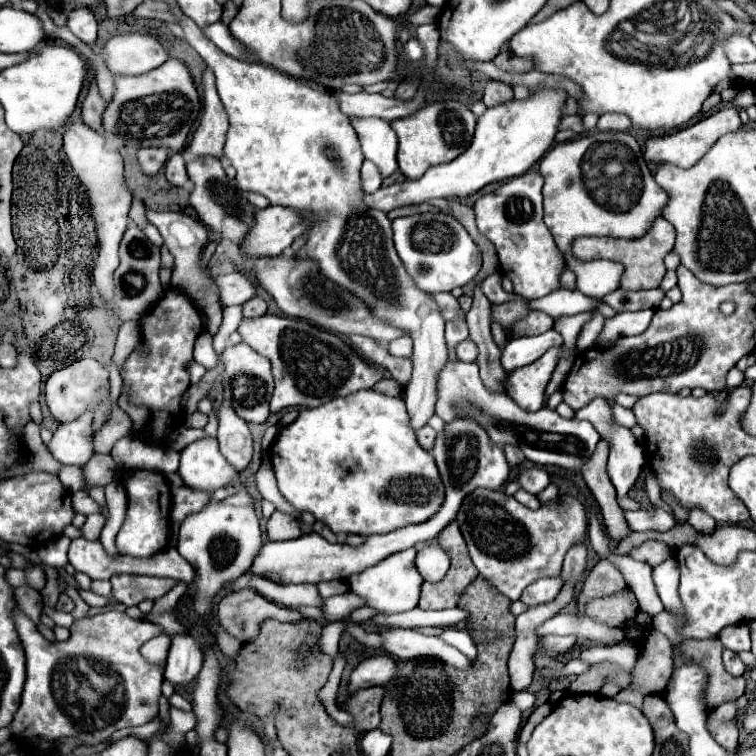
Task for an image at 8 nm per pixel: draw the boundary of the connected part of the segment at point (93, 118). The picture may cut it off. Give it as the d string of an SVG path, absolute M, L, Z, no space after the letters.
M96 81L90 83L90 93L82 105L82 119L88 127L92 127L94 131L102 131L102 111L106 109L104 99L98 93Z

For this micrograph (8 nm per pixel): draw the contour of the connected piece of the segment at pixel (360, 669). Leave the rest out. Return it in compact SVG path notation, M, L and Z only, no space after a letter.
M388 655L380 657L368 657L364 659L350 675L348 691L356 693L358 689L374 687L374 685L384 685L396 675L396 661L390 659Z

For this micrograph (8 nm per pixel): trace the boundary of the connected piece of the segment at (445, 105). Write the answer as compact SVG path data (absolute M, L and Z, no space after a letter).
M438 99L424 103L420 111L414 115L402 117L398 121L392 121L390 127L398 135L400 147L398 147L398 165L400 171L408 179L418 179L422 177L430 167L448 163L462 155L466 147L470 147L472 137L474 137L474 127L476 127L476 115L470 111L470 107L462 101L456 99Z

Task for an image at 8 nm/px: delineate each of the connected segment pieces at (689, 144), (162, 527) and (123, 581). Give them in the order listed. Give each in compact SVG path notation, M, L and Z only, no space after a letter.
M726 105L718 113L714 113L714 115L706 117L706 119L698 121L692 127L686 127L682 131L674 131L674 133L664 135L664 137L652 137L652 139L648 139L644 157L646 157L646 161L652 161L652 163L672 163L672 165L680 165L682 169L688 169L698 159L702 159L706 155L706 151L710 151L710 147L722 135L732 133L732 131L738 131L740 127L742 127L742 121L738 117L738 109L734 105Z
M140 471L138 475L132 475L126 481L126 493L128 493L128 513L124 527L120 529L116 537L116 549L118 555L130 555L130 557L150 557L156 551L162 551L162 547L168 545L168 529L170 529L170 487L162 473L154 471Z
M114 575L110 579L112 595L126 607L138 605L144 599L160 599L166 595L176 581L162 577L134 577L134 575Z

